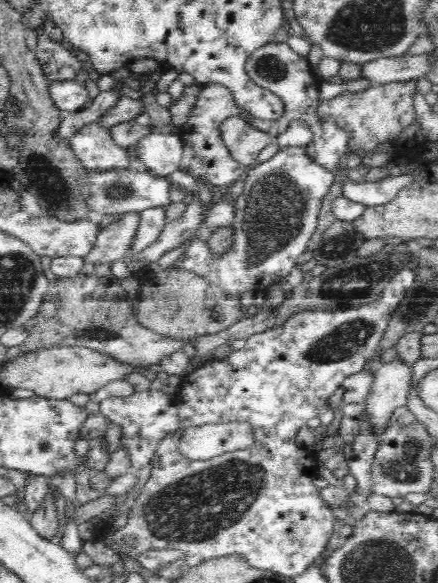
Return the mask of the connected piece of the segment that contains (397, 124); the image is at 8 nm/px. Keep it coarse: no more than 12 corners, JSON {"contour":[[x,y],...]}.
{"contour":[[416,81],[344,90],[315,117],[361,155],[400,137],[417,114]]}

